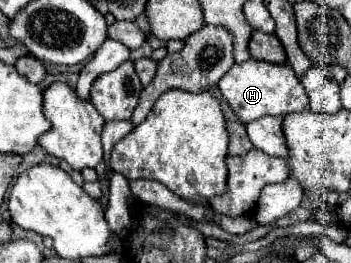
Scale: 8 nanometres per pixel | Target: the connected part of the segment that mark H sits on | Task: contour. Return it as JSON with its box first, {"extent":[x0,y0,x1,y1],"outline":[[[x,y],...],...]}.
{"extent":[218,58,308,124],"outline":[[[250,58],[248,62],[234,64],[220,78],[218,88],[224,100],[234,110],[234,114],[244,124],[258,120],[266,114],[290,114],[290,112],[300,112],[308,108],[308,96],[288,64],[266,64],[266,62],[258,62]]]}

